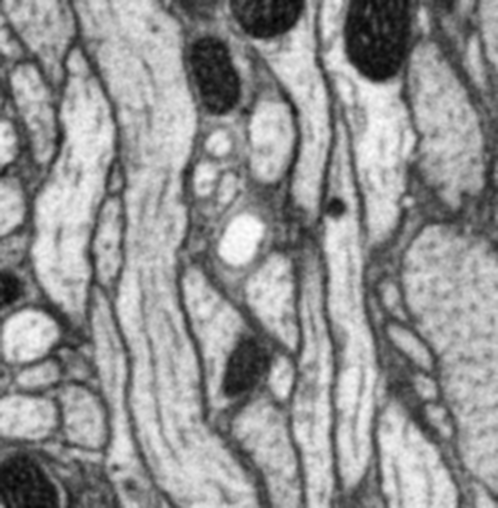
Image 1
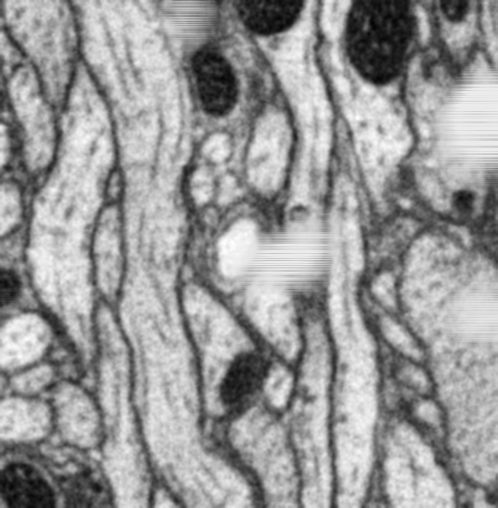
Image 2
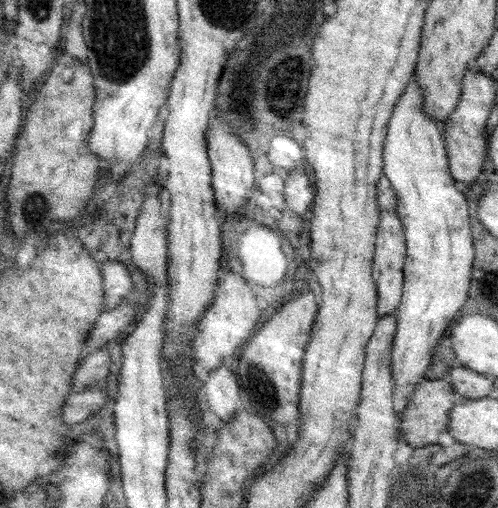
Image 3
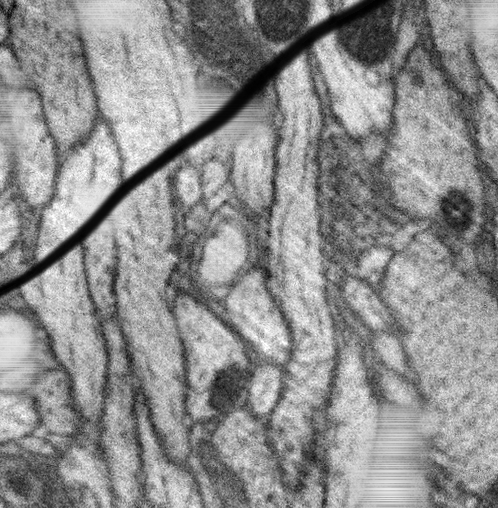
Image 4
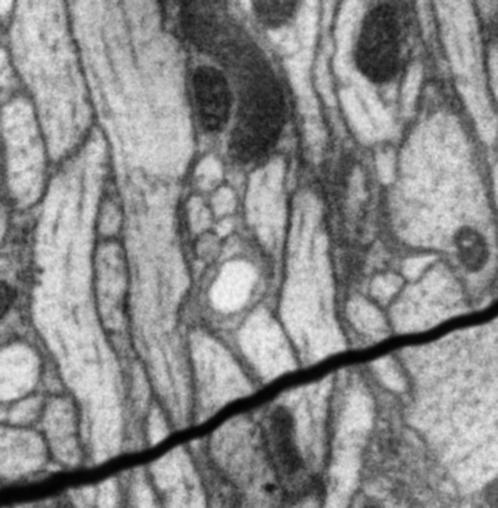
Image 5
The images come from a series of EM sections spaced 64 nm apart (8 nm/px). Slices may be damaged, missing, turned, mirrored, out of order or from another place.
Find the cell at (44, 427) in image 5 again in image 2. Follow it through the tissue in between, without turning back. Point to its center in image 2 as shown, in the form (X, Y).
(76, 418)

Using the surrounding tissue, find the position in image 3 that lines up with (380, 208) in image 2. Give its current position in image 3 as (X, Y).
(117, 208)

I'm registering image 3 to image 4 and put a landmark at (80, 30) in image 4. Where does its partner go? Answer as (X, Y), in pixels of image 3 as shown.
(425, 19)

